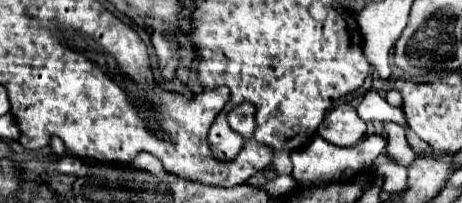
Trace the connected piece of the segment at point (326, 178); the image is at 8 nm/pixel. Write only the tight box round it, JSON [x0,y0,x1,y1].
[292,135,386,187]

